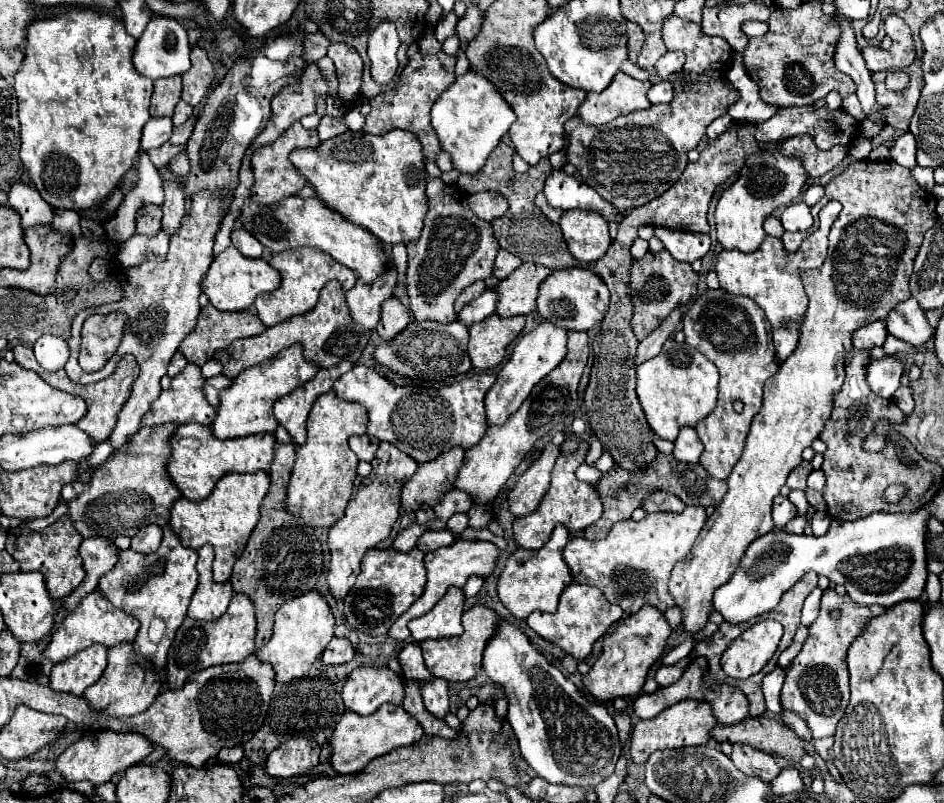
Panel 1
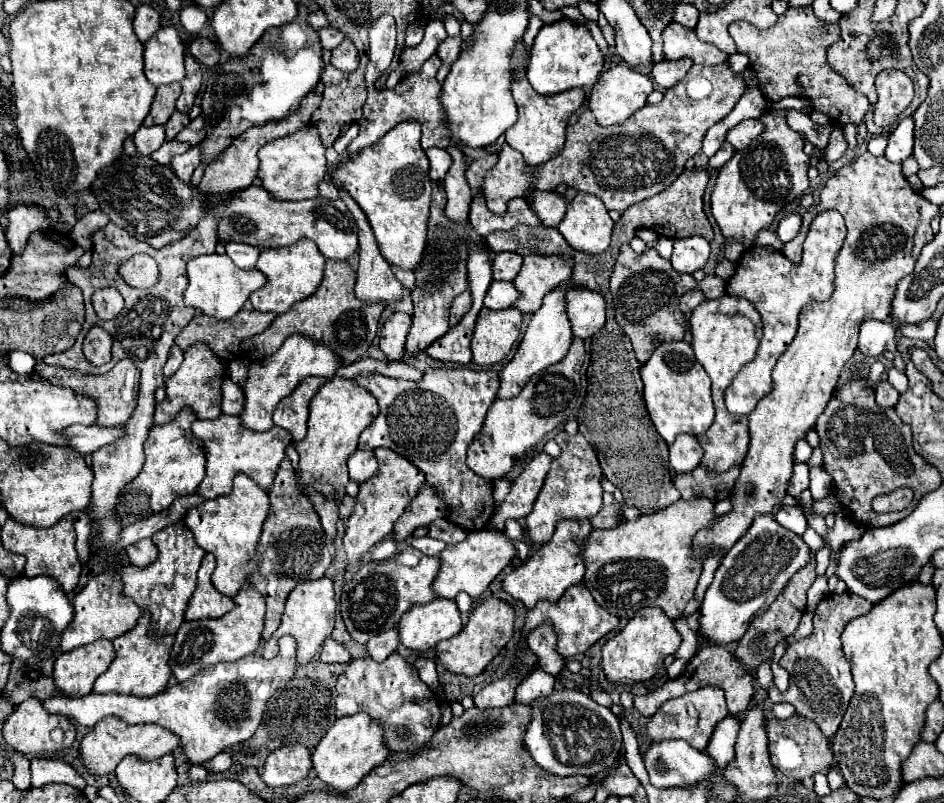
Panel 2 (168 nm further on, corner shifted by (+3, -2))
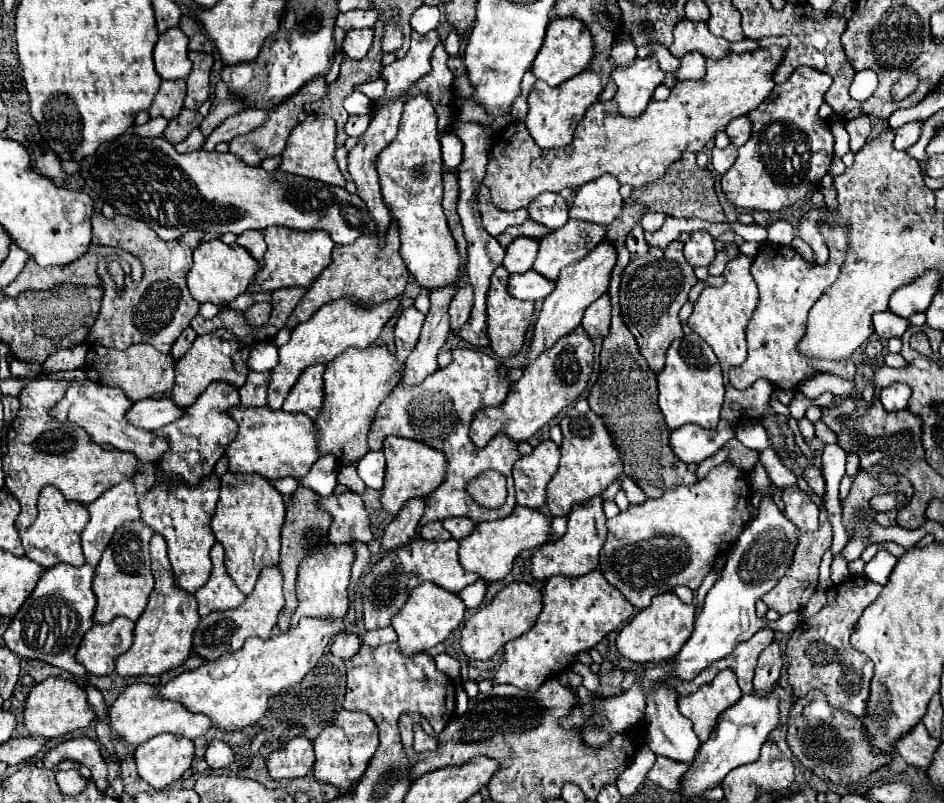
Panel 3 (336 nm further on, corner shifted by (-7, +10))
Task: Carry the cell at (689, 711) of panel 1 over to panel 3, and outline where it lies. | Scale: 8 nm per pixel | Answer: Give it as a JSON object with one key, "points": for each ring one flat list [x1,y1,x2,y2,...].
{"points":[[722,670,710,684,698,688,690,696,678,696,678,710,682,716,692,720,694,732,700,742,706,742,718,716,740,700,742,692,736,684,732,670]]}

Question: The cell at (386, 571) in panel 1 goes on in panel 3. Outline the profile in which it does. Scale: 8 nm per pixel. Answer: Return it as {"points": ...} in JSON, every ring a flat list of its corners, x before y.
{"points":[[414,538,402,548,390,550,378,560,368,574,360,576,360,596,362,596,362,608,364,608,364,628,376,630,390,624,392,616,400,612,402,604,408,600,410,592,422,584,422,582,434,582,440,588,446,588,448,592,462,592,466,586,474,584,478,580,476,574,466,572,458,562,458,540,450,538,446,542,428,542,422,538]]}

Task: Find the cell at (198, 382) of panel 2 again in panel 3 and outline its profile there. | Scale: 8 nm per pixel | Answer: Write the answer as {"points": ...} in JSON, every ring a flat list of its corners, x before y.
{"points":[[214,330,214,332,208,332,208,334,196,336,190,350,174,366,176,380,174,380,174,388,168,396,180,408,188,408,216,380,232,384,234,388,240,388,246,380,246,374,248,374,248,368,246,368,248,352,250,352,250,346,242,344,234,336,234,332,230,332,230,330]]}

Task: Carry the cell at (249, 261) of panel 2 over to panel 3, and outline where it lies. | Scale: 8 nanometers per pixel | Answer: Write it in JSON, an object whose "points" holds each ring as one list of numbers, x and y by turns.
{"points":[[244,232,236,240,240,246,244,246,256,260,262,260,266,252,266,242,264,242,264,232]]}

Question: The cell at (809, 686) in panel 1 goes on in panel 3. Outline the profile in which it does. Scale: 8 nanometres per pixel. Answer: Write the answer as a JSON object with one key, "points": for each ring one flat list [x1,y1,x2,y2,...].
{"points":[[852,576,850,580,832,586,826,592,826,606,816,616,802,620,800,626,790,634,784,650,784,660,788,664,786,680,792,686,794,696,802,698,810,690,822,690,830,706,854,716,864,716,872,678,872,662,856,648,852,648,850,634,864,608,868,608,872,600,878,598,880,590,880,584,874,584,864,576]]}

